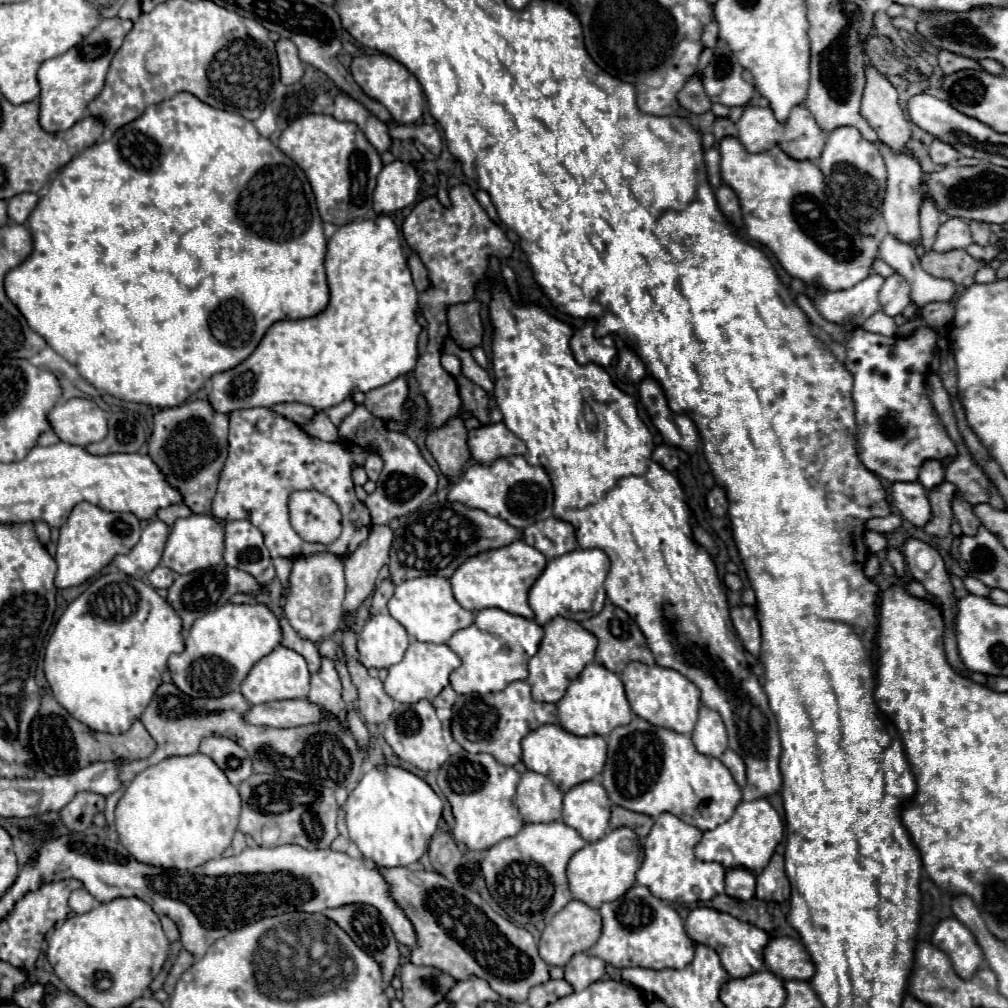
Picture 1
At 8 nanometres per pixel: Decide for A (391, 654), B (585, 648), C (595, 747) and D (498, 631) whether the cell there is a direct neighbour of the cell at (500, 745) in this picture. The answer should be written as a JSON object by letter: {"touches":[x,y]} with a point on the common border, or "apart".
{"A":"apart","B":{"touches":[533,697]},"C":{"touches":[530,732]},"D":{"touches":[492,691]}}

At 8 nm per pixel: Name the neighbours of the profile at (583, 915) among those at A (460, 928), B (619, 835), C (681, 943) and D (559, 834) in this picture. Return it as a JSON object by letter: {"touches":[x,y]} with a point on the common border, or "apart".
{"A":{"touches":[539,953]},"B":{"touches":[586,904]},"C":{"touches":[600,930]},"D":{"touches":[557,912]}}

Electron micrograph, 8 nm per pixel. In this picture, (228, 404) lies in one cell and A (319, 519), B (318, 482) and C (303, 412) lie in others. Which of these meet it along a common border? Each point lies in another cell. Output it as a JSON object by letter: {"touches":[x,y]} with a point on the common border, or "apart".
{"A":"apart","B":{"touches":[249,408]},"C":{"touches":[296,402]}}

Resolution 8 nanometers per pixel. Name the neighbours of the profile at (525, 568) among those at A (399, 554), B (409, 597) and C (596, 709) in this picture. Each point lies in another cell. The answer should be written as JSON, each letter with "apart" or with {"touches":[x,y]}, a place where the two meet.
{"A":{"touches":[482,552]},"B":{"touches":[456,600]},"C":"apart"}

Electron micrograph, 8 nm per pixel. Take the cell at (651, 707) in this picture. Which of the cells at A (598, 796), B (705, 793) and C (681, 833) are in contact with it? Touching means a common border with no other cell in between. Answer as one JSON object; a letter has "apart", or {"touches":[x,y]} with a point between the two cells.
{"A":"apart","B":{"touches":[660,726]},"C":"apart"}

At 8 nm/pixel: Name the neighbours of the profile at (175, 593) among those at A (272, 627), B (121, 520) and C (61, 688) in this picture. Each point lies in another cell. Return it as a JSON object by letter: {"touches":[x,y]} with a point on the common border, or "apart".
{"A":{"touches":[205,614]},"B":"apart","C":{"touches":[177,614]}}

